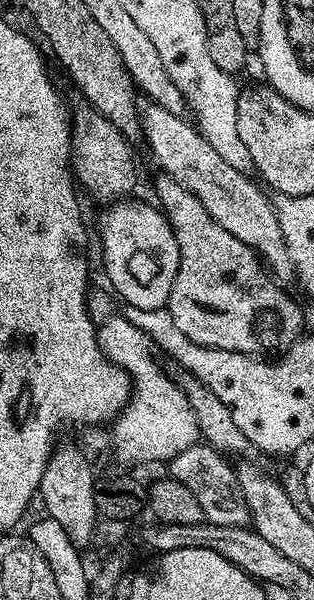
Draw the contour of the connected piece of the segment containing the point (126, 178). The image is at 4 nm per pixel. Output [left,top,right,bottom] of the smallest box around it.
[71,107,136,203]

